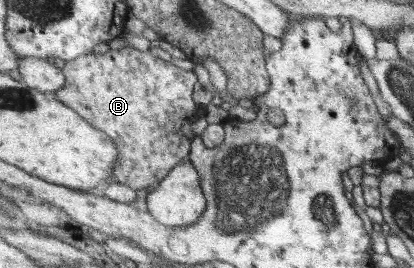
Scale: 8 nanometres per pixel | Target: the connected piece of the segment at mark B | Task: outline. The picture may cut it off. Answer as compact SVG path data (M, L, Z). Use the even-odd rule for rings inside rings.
M133 49L109 50L106 53L91 53L68 61L63 69L66 84L53 95L65 105L77 110L79 115L101 127L116 143L119 157L113 170L113 177L133 189L147 189L158 186L182 161L189 159L191 143L196 133L193 126L204 119L204 111L196 102L194 92L198 75L194 70L185 70L173 63L165 62L151 51Z

